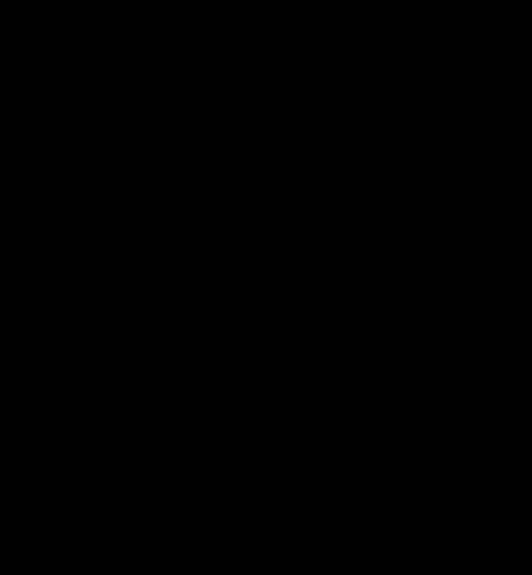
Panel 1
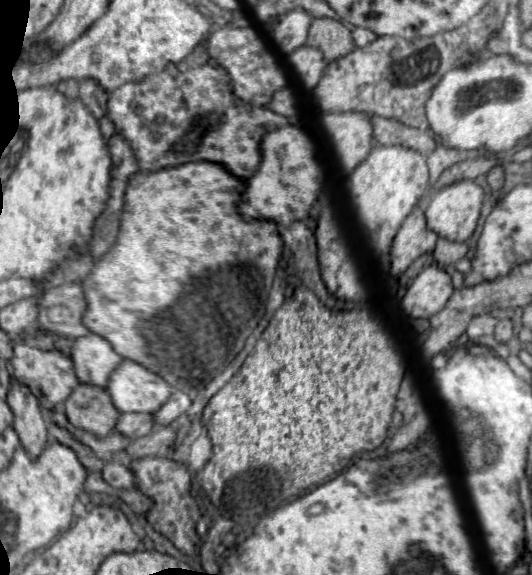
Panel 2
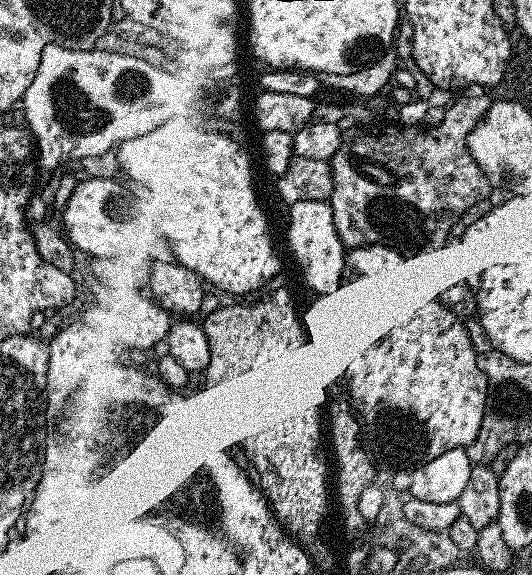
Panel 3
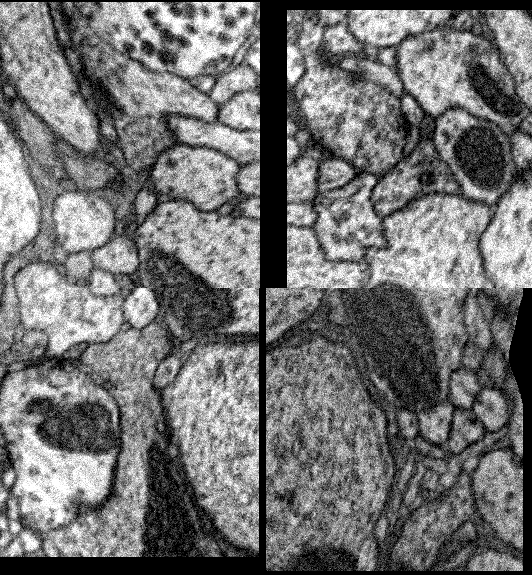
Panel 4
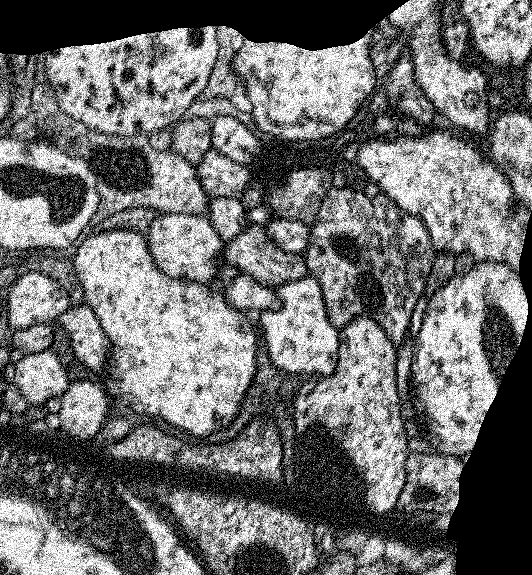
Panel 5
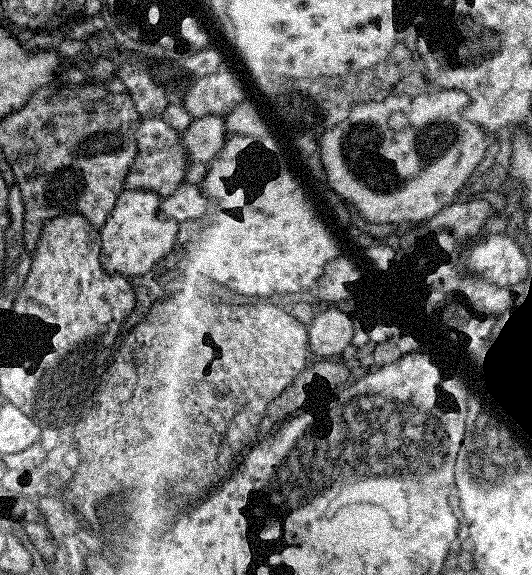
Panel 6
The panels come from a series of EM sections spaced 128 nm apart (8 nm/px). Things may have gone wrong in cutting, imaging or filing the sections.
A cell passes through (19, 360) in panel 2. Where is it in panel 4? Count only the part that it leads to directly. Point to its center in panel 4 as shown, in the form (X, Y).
(488, 406)

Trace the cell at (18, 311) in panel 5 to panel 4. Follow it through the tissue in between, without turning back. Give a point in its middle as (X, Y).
(83, 222)

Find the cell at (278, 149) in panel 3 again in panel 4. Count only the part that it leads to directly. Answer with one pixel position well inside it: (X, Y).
(248, 147)

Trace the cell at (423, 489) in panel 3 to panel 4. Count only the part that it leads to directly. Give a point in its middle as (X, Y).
(433, 424)

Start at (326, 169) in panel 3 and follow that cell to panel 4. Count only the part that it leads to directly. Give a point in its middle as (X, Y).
(296, 184)

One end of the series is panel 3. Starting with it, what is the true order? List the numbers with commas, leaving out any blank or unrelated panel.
3, 6, 5, 2, 4

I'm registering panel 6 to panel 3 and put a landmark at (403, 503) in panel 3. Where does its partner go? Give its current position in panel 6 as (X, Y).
(39, 462)

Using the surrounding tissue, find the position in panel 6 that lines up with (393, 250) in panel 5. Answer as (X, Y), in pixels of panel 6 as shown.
(54, 133)

